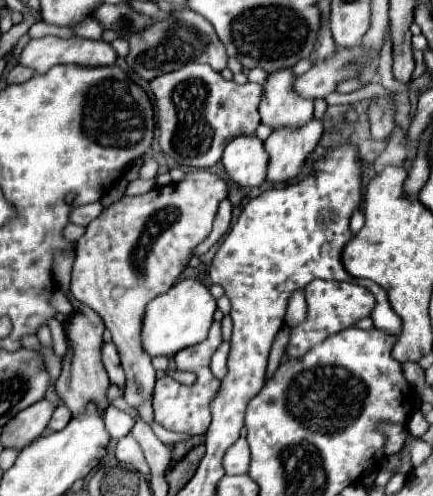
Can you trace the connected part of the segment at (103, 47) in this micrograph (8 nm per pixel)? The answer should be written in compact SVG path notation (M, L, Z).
M45 36L39 40L31 40L21 56L19 64L33 68L37 74L45 74L49 68L57 64L75 64L75 66L113 66L117 60L111 44L103 40L87 40L87 38L57 38Z

